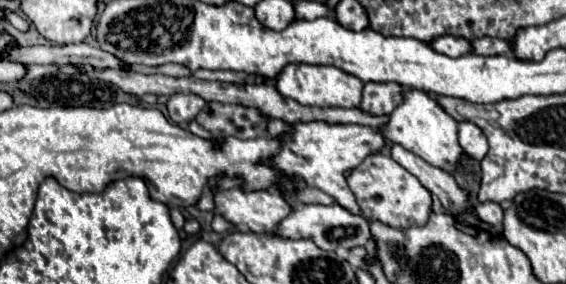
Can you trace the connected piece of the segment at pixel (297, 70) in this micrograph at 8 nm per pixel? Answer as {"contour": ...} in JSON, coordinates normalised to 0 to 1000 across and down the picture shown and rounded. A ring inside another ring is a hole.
{"contour":[[[509,222],[498,257],[484,271],[488,313],[495,335],[523,349],[534,370],[555,370],[555,377],[608,377],[622,384],[636,363],[640,327],[640,285],[618,257],[608,257],[594,236],[580,229],[537,229],[537,222]]]}

